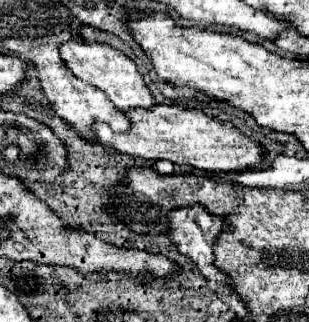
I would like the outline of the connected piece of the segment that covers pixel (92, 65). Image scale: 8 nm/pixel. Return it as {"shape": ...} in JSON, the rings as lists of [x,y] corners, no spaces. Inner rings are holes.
{"shape":[[[69,40],[63,42],[61,48],[61,58],[67,64],[67,68],[83,82],[99,88],[101,92],[105,92],[105,96],[113,102],[115,108],[119,110],[129,110],[129,108],[151,108],[155,104],[149,88],[143,82],[141,72],[137,70],[135,62],[131,58],[127,58],[121,50],[107,46],[107,44],[99,44],[99,42],[85,42],[85,40]]]}

